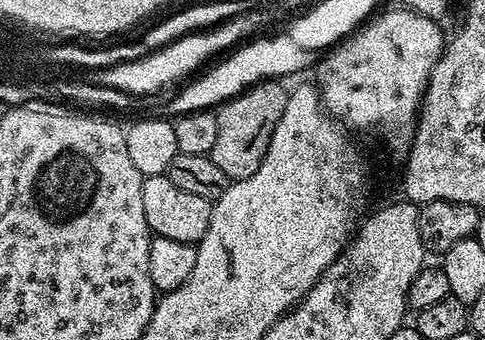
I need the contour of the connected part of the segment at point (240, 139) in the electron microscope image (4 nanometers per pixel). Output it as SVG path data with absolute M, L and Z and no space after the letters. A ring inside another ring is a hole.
M277 80L258 82L256 86L250 86L216 107L219 128L215 132L215 148L211 148L209 157L219 164L221 171L227 172L231 180L255 176L259 164L263 164L267 144L271 144L271 136L289 99L286 87L280 84Z

